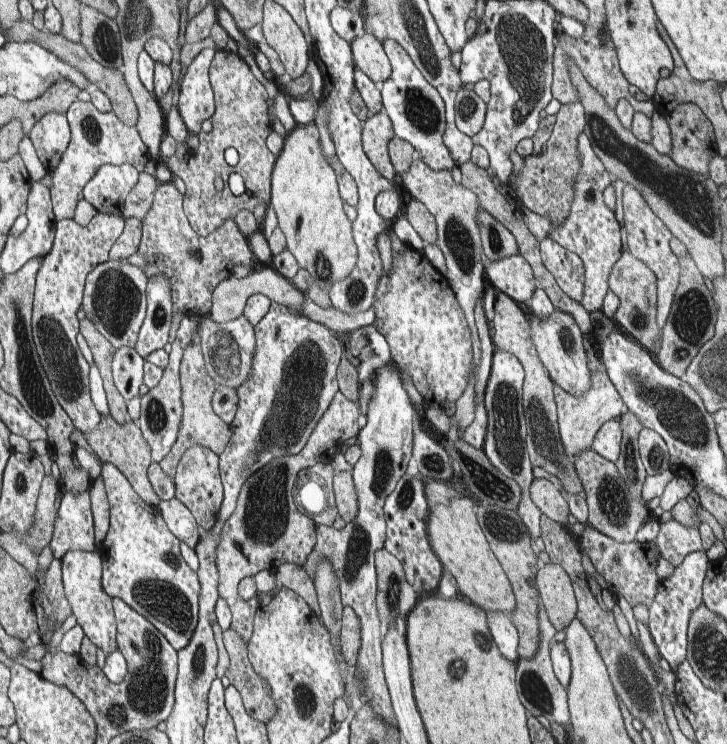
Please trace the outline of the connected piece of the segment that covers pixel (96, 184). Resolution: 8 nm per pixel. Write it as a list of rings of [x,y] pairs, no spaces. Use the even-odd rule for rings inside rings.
[[[131,163],[103,165],[83,189],[83,198],[96,211],[122,214],[126,198],[138,178],[139,172]]]

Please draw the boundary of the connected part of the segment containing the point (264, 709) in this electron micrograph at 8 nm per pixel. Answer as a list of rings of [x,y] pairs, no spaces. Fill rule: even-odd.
[[[232,628],[223,632],[223,644],[229,655],[225,677],[238,690],[248,714],[264,725],[277,714],[270,686],[257,674],[247,654],[247,642]]]

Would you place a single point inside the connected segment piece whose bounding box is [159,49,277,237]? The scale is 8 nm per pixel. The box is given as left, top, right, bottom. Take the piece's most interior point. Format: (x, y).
(241, 120)

